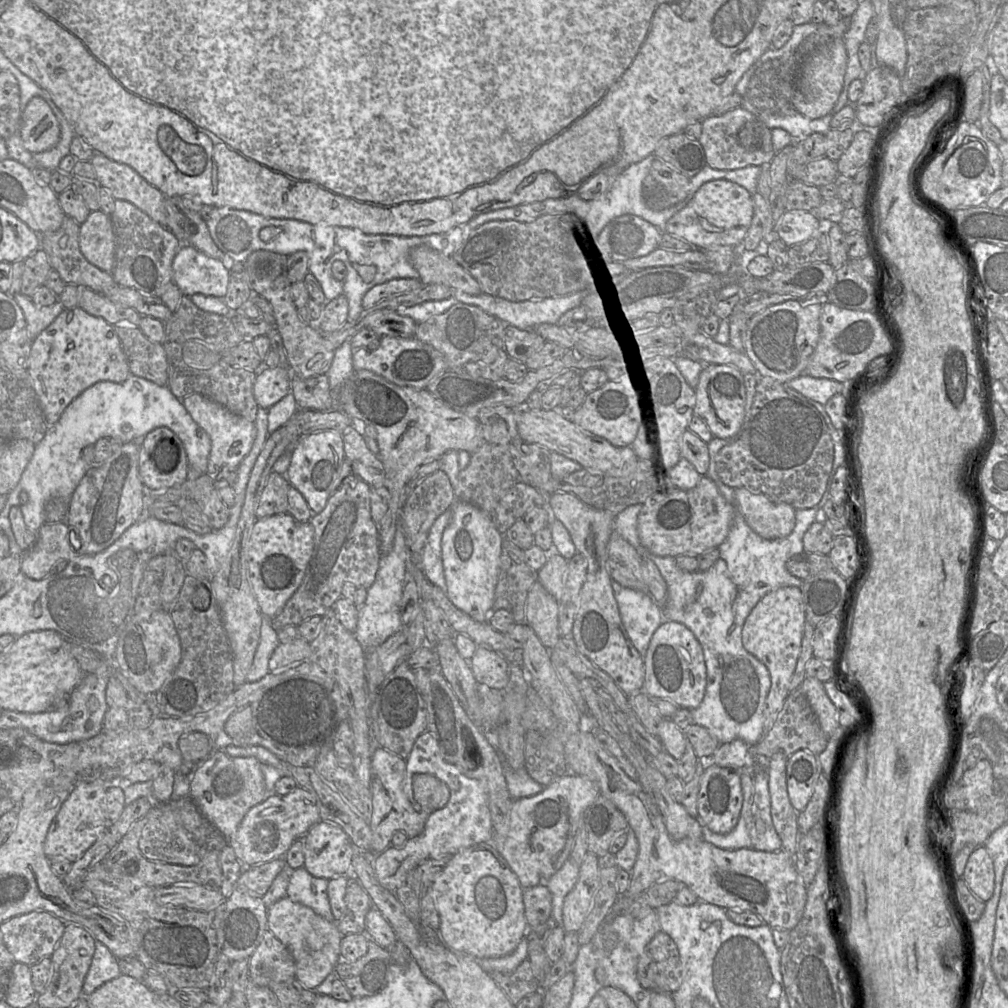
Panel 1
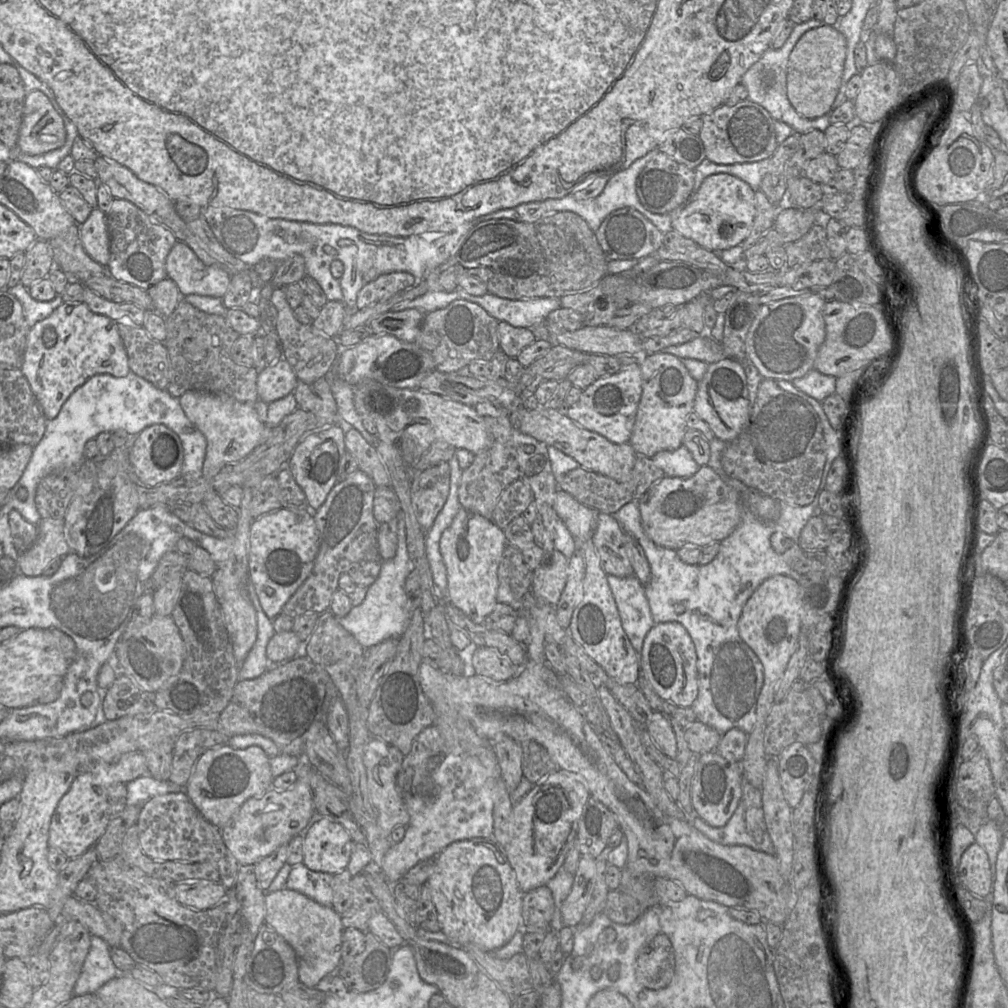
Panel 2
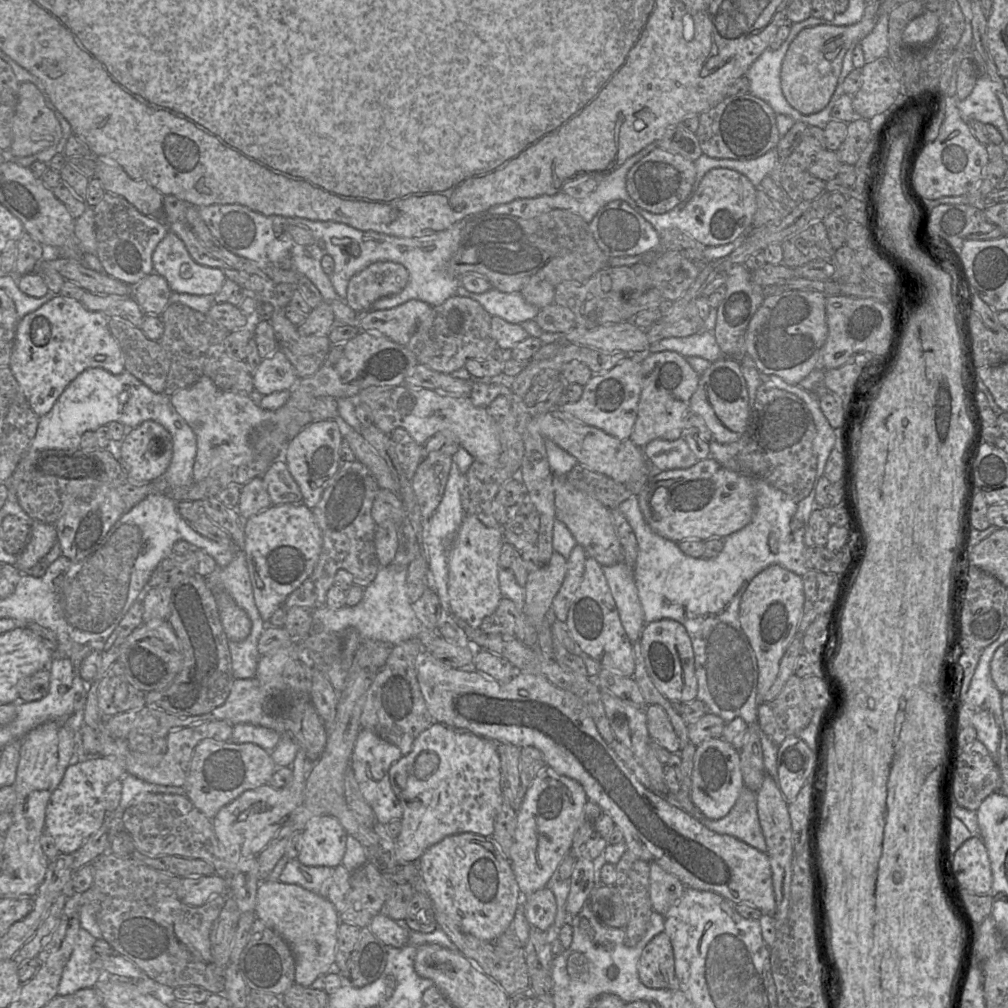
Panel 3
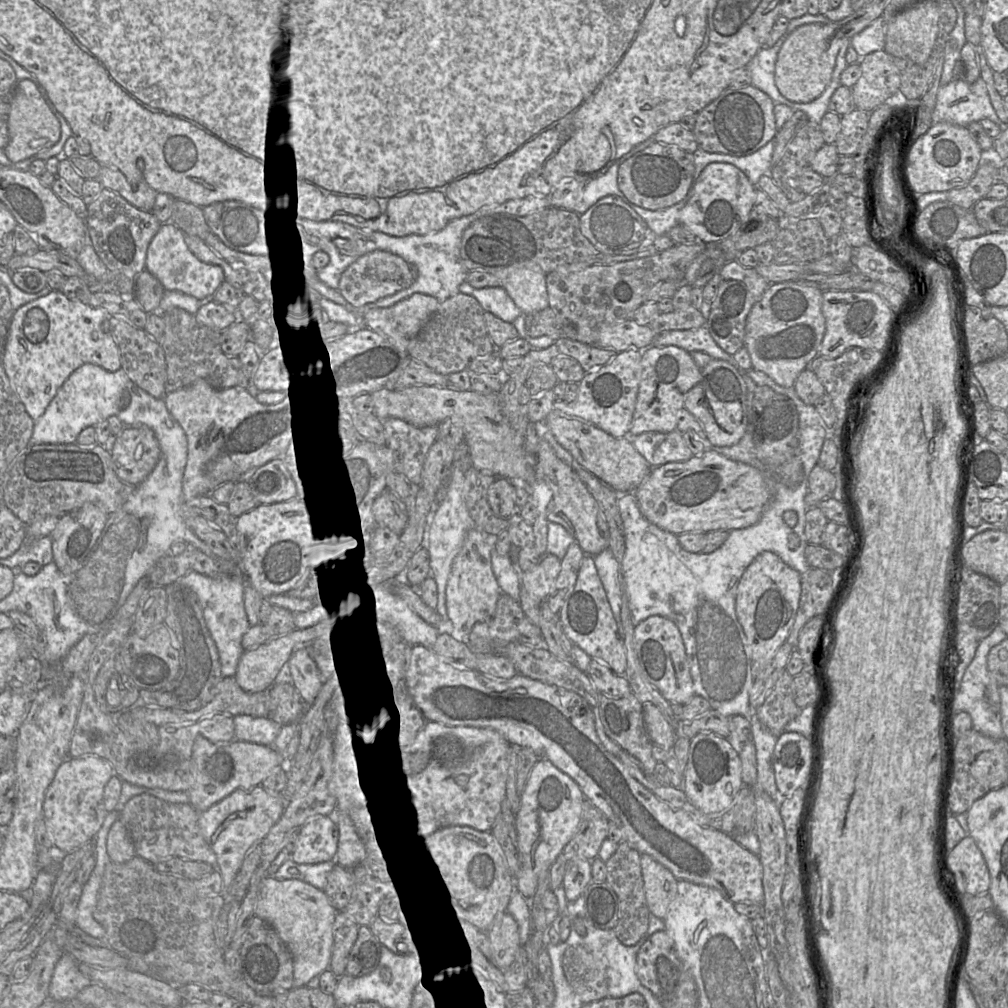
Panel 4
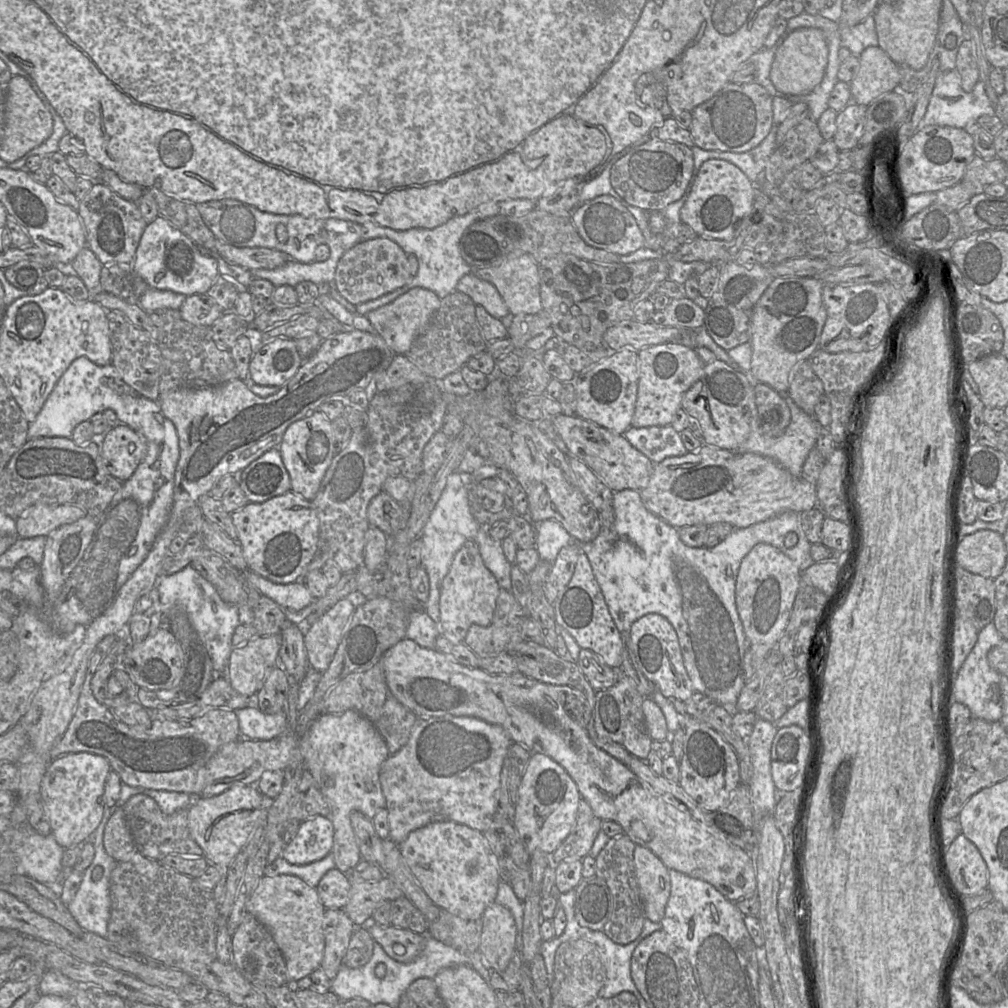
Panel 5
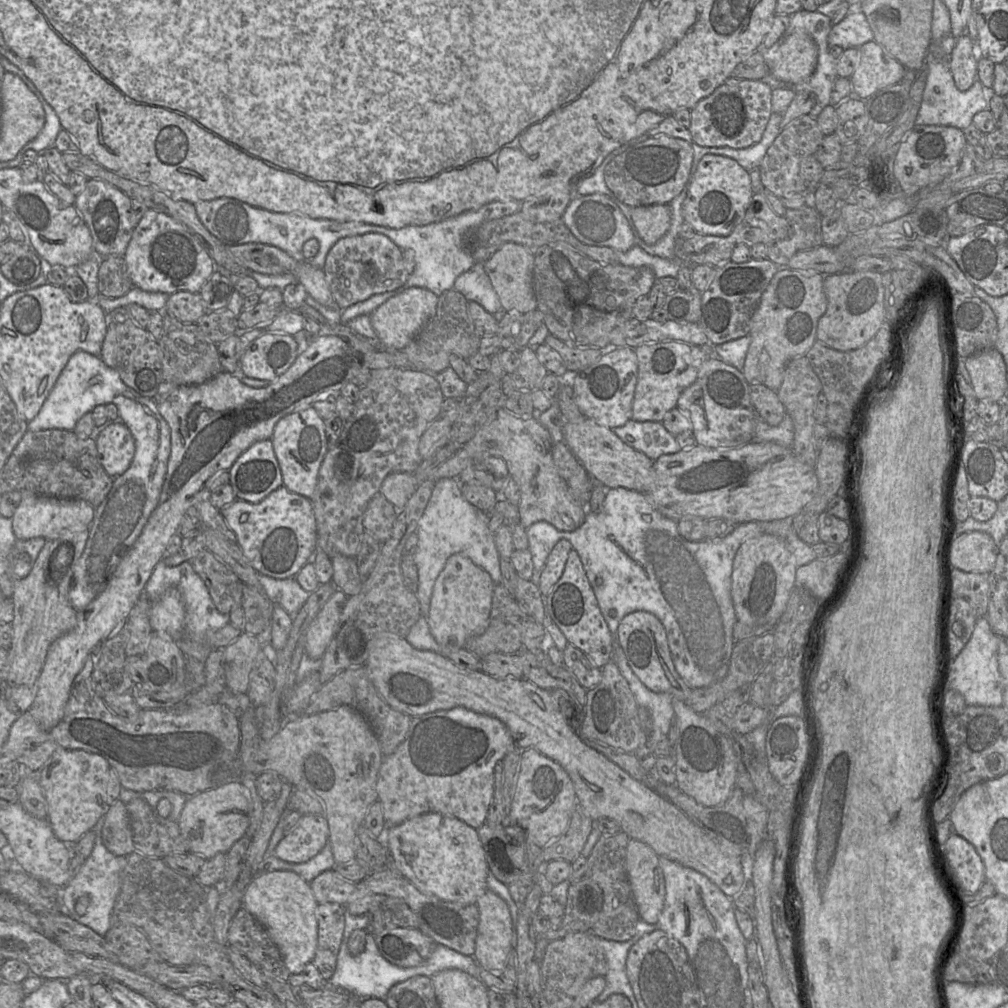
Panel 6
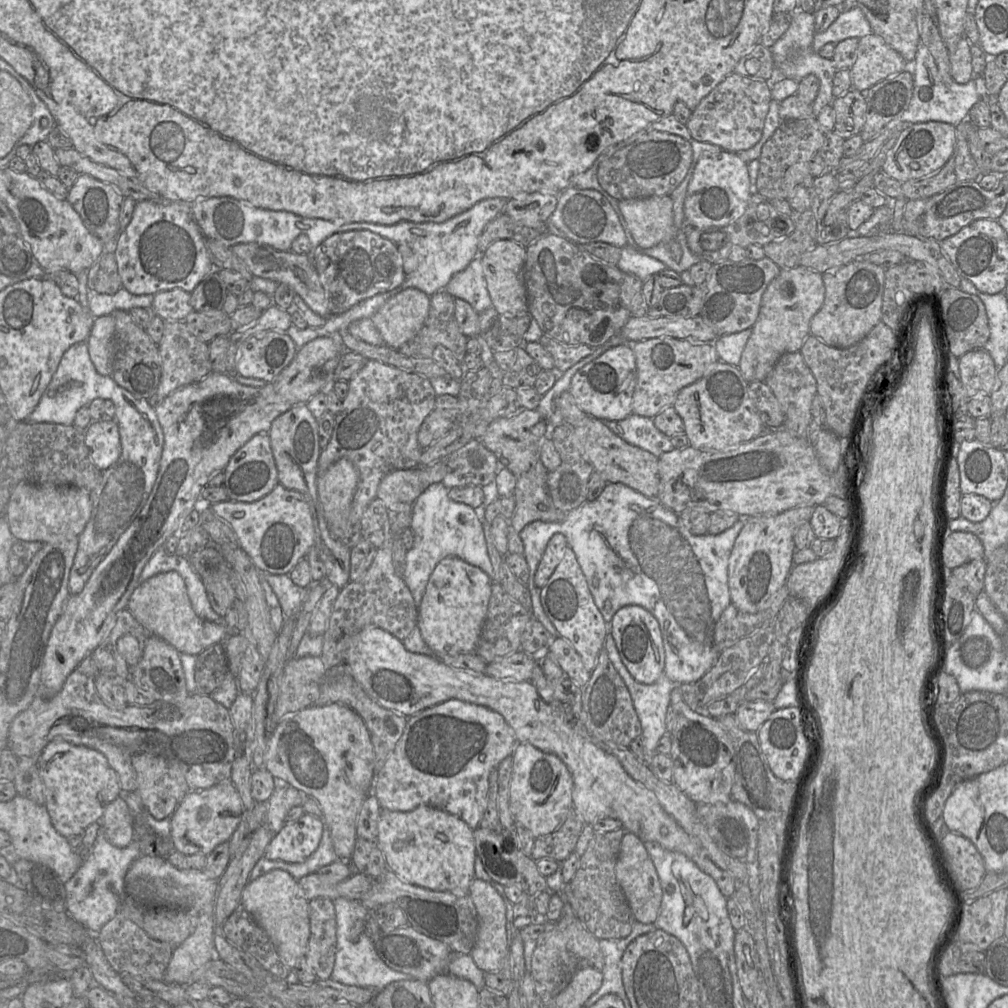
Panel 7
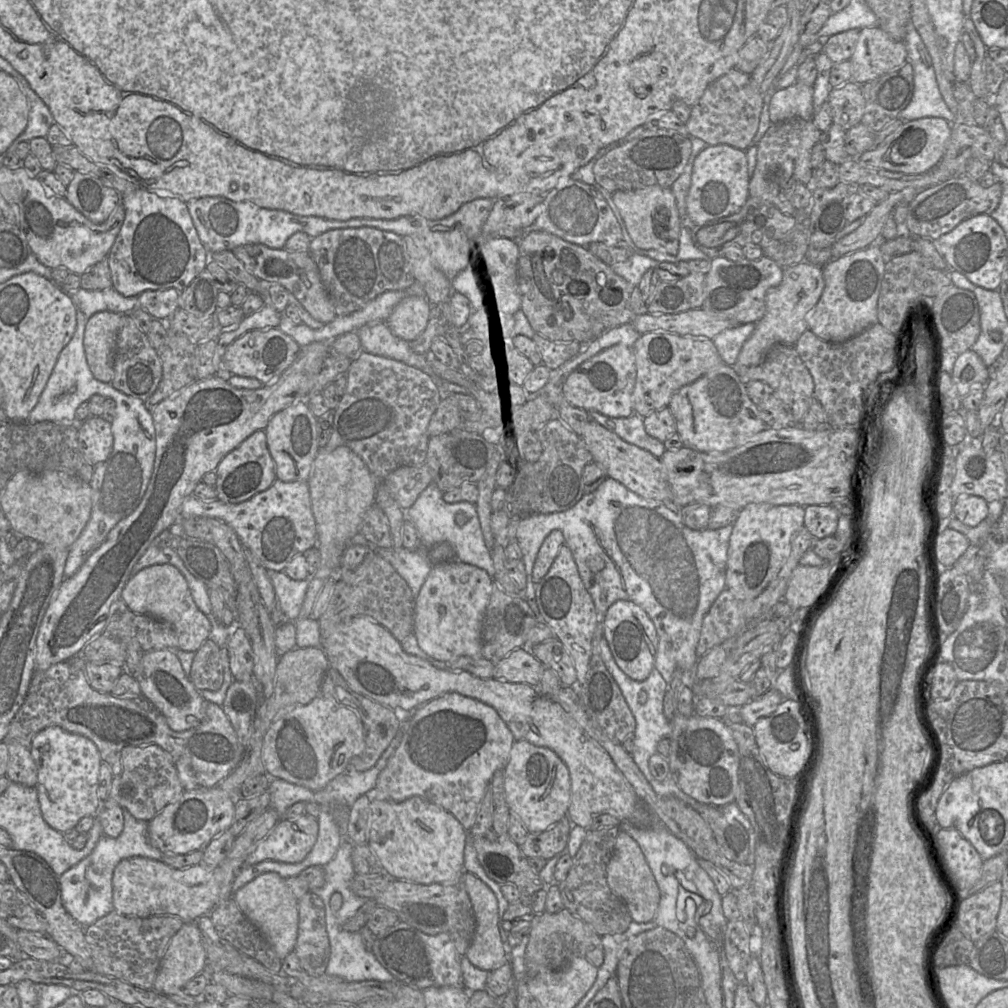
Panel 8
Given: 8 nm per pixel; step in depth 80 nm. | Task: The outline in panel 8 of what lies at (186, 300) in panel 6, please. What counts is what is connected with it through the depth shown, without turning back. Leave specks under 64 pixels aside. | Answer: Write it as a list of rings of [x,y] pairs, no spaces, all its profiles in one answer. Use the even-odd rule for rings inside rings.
[[[175,289],[148,290],[138,297],[138,306],[153,319],[167,321],[179,308],[180,292]]]

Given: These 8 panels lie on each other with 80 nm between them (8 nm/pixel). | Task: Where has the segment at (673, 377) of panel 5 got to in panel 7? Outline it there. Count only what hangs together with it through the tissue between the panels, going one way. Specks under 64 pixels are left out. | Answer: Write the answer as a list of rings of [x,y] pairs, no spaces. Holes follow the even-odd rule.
[[[664,336],[627,343],[627,345],[634,352],[637,369],[637,383],[632,398],[632,414],[651,419],[663,409],[673,406],[676,396],[682,388],[700,379],[708,369],[719,361],[714,343],[694,343],[688,340]]]

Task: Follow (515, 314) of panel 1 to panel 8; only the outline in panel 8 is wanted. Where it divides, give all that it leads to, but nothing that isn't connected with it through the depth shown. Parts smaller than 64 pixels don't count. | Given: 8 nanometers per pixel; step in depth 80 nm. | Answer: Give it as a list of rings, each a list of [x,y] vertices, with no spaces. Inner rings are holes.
[[[479,247],[470,254],[467,266],[450,281],[452,292],[464,295],[472,304],[486,302],[478,267],[478,255]]]

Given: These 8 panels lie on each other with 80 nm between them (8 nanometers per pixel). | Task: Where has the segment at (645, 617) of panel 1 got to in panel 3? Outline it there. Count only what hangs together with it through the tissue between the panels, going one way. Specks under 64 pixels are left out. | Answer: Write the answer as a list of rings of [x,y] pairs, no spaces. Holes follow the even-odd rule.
[[[618,563],[605,577],[616,603],[620,620],[630,641],[639,641],[645,626],[644,613],[634,580],[634,567]]]

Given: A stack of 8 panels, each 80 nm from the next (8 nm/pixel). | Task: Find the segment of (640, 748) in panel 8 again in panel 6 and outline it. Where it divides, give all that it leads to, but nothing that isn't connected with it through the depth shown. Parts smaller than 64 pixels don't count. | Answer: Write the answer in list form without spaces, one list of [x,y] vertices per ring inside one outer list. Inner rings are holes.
[[[618,635],[612,637],[612,661],[629,683],[638,706],[647,708],[651,714],[652,729],[645,746],[653,748],[654,753],[657,743],[667,738],[670,724],[675,717],[672,695],[654,692],[644,685],[629,667],[626,656],[623,650],[619,650],[619,646]]]

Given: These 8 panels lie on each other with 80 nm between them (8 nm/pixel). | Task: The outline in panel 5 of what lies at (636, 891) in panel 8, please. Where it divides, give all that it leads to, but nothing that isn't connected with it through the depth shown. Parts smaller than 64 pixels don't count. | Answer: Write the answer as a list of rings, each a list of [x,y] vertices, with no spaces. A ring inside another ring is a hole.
[[[640,845],[634,849],[633,860],[645,918],[659,923],[671,891],[669,869],[651,850]]]

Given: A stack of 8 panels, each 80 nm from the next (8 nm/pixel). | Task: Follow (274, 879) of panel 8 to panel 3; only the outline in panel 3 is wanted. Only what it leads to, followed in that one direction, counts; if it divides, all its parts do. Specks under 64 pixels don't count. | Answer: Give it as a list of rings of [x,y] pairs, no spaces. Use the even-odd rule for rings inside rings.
[[[263,880],[257,890],[255,914],[289,944],[295,959],[295,984],[310,987],[335,964],[340,915],[328,898],[295,884]]]

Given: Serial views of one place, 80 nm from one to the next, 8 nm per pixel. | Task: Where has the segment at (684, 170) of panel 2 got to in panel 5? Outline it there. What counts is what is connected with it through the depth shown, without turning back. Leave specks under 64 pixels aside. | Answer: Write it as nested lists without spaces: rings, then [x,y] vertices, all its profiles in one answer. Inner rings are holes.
[[[651,138],[632,148],[610,169],[610,183],[629,204],[646,211],[662,210],[685,194],[694,168],[692,149],[684,144]]]

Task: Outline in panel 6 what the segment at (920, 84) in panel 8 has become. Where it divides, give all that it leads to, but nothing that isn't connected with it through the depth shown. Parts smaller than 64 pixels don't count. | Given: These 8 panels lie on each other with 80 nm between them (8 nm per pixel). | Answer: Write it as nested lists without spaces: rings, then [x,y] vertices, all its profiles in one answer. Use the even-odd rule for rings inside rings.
[[[929,52],[925,58],[924,69],[927,70],[927,79],[916,125],[942,125],[964,130],[973,124],[972,119],[976,113],[990,109],[989,103],[984,99],[982,90],[984,85],[978,78],[967,91],[960,91],[956,87],[948,67],[948,58],[932,58]]]

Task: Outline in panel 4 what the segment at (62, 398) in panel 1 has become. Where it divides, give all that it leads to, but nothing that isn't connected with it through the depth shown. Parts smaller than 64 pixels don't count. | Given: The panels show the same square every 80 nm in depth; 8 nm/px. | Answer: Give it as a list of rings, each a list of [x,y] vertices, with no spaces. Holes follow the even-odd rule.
[[[52,290],[46,296],[33,300],[14,311],[1,364],[13,391],[34,421],[43,415],[66,379],[83,364],[95,364],[109,372],[121,369],[119,348],[108,331],[109,316],[104,308],[95,308],[80,300],[71,299],[59,290]]]

